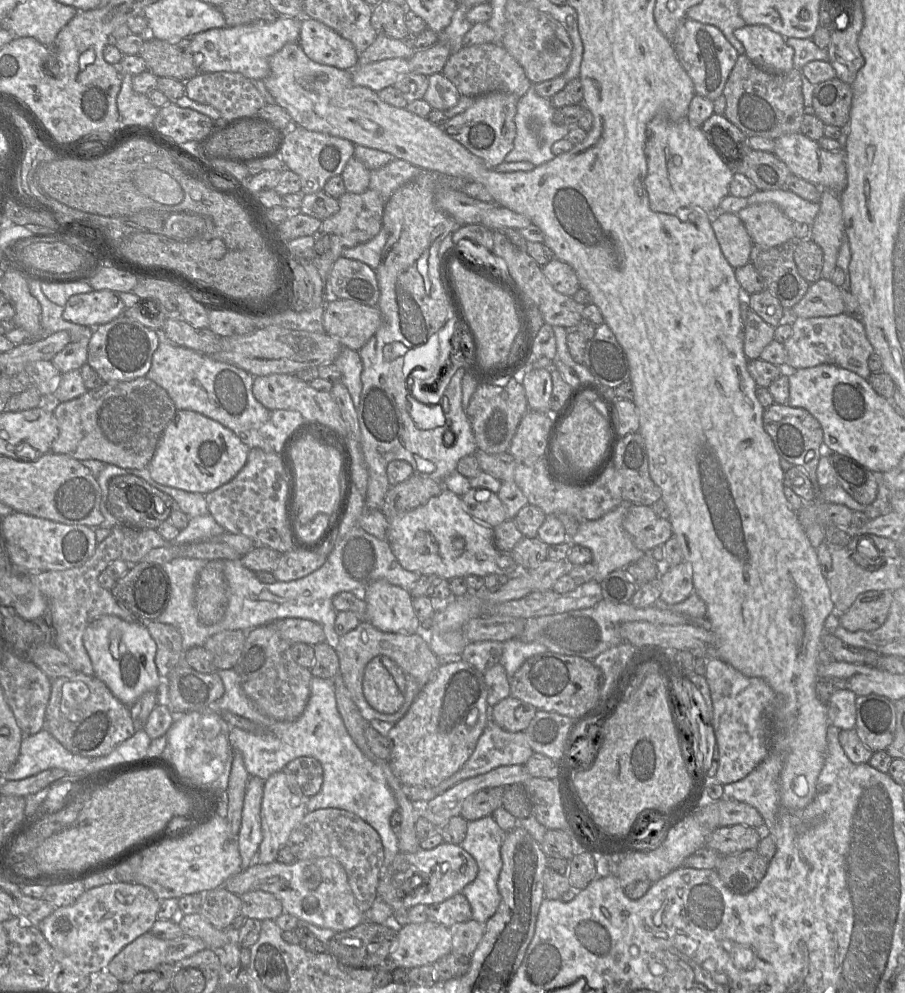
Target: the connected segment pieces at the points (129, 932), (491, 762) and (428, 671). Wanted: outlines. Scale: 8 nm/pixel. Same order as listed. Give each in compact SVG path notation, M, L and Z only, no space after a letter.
M109 883L86 890L73 904L55 908L53 913L43 919L38 928L50 944L56 972L72 972L90 977L96 972L109 972L110 961L129 943L139 936L150 932L154 922L158 919L157 913L160 901L148 887L138 883Z
M491 719L488 721L482 735L478 739L475 750L465 764L458 772L451 777L445 779L436 786L410 786L406 787L406 794L408 798L416 804L426 804L438 795L444 793L449 788L457 783L485 774L497 767L507 765L525 765L528 759L533 755L533 750L530 747L527 735L524 731L509 732L498 726Z
M361 621L353 630L335 638L335 651L339 660L339 673L350 693L351 699L358 707L362 717L384 737L388 736L395 723L404 717L410 707L403 706L394 714L383 714L374 710L367 703L363 693L363 676L368 662L378 655L389 657L399 665L403 674L409 673L416 679L419 690L430 680L442 663L430 649L428 638L422 631L413 634L383 632L368 621Z

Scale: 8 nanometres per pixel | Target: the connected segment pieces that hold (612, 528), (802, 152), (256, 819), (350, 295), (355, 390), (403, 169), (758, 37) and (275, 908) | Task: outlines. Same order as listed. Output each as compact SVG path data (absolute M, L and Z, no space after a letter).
M623 500L619 506L597 520L580 521L577 533L569 538L571 545L577 544L591 551L591 562L596 568L594 580L597 582L602 581L613 571L626 569L631 563L634 563L646 554L635 547L629 534L623 528L624 517L632 505L632 502Z
M801 132L784 134L775 139L773 154L783 161L791 173L818 186L822 190L840 193L847 185L846 158L844 152L828 151L821 148L817 141Z
M250 776L246 786L242 823L238 834L239 852L242 868L254 863L262 842L261 804L264 791L264 780Z
M340 256L328 276L328 294L332 298L378 307L380 290L376 272L361 261Z
M342 346L339 355L333 363L340 369L340 382L348 389L353 404L357 408L360 404L362 391L361 374L363 370L362 360L358 351Z
M396 158L385 166L370 170L369 189L376 191L386 203L399 187L412 181L423 171L428 170Z
M745 25L735 30L734 36L744 46L745 55L761 69L771 73L783 74L794 68L793 48L786 44L785 37L771 30L766 25Z
M254 890L247 892L241 897L240 914L246 918L275 920L284 913L281 901L272 893Z

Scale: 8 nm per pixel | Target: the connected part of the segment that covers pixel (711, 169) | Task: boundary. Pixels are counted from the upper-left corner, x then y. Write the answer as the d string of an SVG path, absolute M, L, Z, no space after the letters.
M664 116L654 117L647 125L645 145L647 176L645 187L649 206L654 212L677 216L687 221L684 207L700 208L709 216L719 211L721 200L730 194L734 172L709 144L701 127L692 126L687 118L673 122Z

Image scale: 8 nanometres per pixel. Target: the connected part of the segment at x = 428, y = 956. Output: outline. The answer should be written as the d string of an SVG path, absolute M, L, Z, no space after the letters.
M426 921L409 923L397 934L390 957L400 968L411 969L433 965L442 956L452 952L452 929Z

